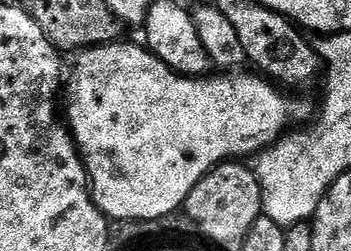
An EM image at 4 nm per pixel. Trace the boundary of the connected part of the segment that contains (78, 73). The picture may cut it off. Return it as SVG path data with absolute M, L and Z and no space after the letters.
M127 40L110 42L106 46L89 46L88 49L79 51L77 58L80 59L76 62L72 83L69 86L67 83L66 86L66 94L68 90L66 125L71 130L72 137L76 139L76 149L79 150L80 156L84 160L84 166L88 169L92 199L95 200L97 208L105 216L115 221L160 222L164 220L167 214L172 214L175 210L179 211L183 207L184 201L188 199L194 188L194 184L198 184L198 180L202 180L220 163L229 160L244 160L247 154L249 156L259 154L261 150L266 150L272 146L277 138L281 137L293 124L307 123L314 114L314 106L296 98L300 96L289 96L283 89L277 88L271 81L265 80L255 73L252 75L244 74L246 72L220 72L216 74L217 78L212 78L213 76L183 78L168 66L164 66L162 60L155 58L143 45L135 46L134 43L127 42Z

